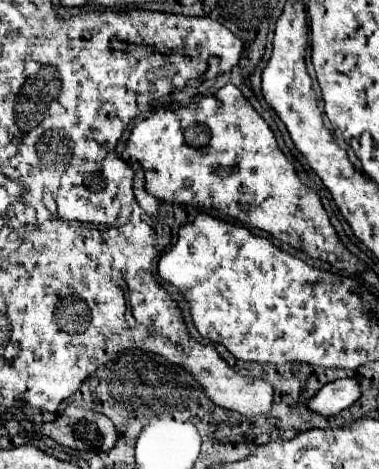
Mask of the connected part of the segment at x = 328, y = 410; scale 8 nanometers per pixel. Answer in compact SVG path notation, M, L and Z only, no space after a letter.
M336 379L326 383L310 401L308 409L318 415L338 415L360 397L360 383L356 379Z

